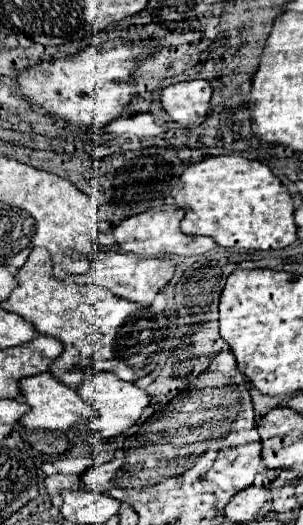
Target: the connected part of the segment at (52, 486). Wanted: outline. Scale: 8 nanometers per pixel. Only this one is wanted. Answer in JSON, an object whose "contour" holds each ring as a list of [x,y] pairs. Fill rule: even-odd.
{"contour":[[[53,474],[45,478],[45,488],[51,496],[53,506],[61,506],[61,490],[77,490],[81,488],[81,478],[79,476],[63,476],[63,474]]]}

